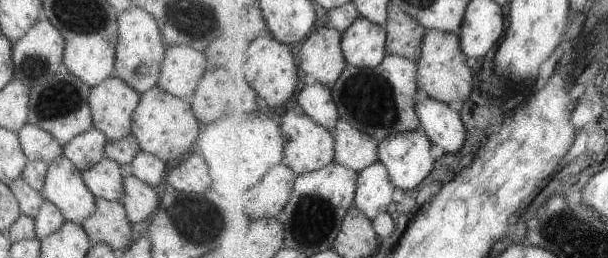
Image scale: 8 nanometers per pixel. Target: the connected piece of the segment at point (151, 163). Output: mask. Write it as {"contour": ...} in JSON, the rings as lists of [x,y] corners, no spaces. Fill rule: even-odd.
{"contour":[[[139,151],[126,164],[125,173],[158,189],[169,165],[149,153]]]}

